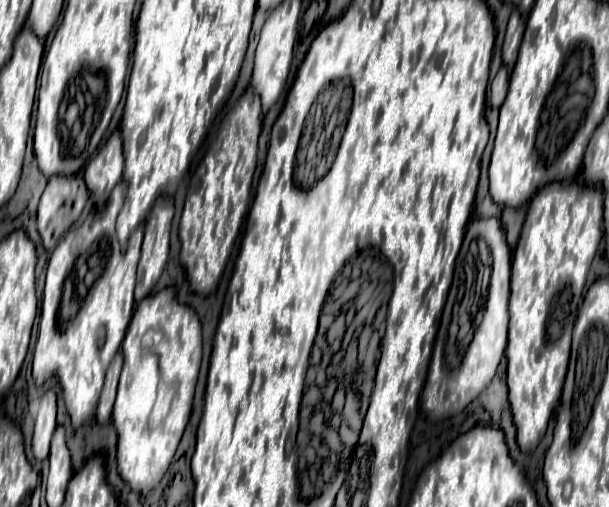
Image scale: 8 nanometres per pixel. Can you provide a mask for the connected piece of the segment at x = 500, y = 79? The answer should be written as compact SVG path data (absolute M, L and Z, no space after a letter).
M503 66L491 84L491 106L493 108L501 108L501 104L505 102L505 96L507 96L507 88L509 88L509 72Z

